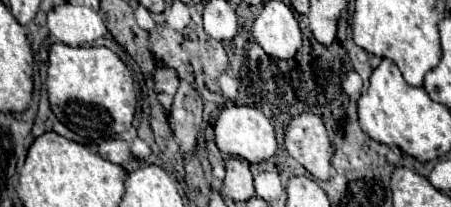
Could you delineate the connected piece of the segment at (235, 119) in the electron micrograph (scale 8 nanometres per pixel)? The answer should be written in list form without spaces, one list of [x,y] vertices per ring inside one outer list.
[[[236,105],[224,107],[216,119],[214,133],[216,133],[216,145],[224,155],[240,157],[248,163],[268,161],[276,153],[274,127],[268,121],[268,117],[254,107],[236,107]]]

